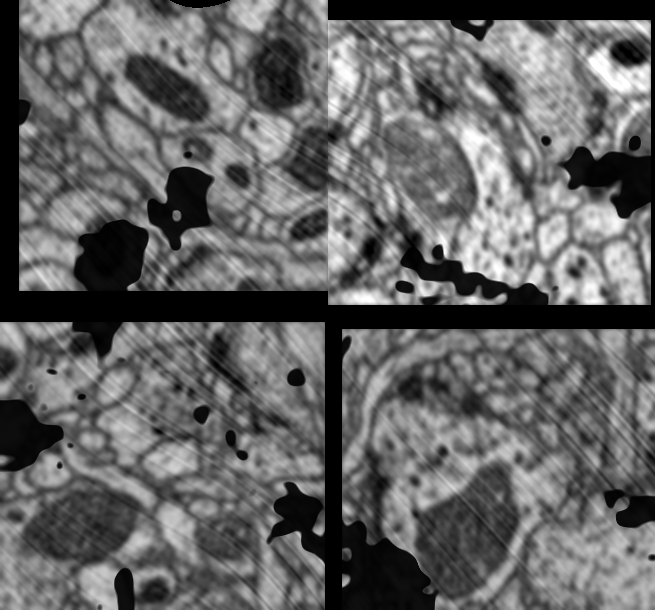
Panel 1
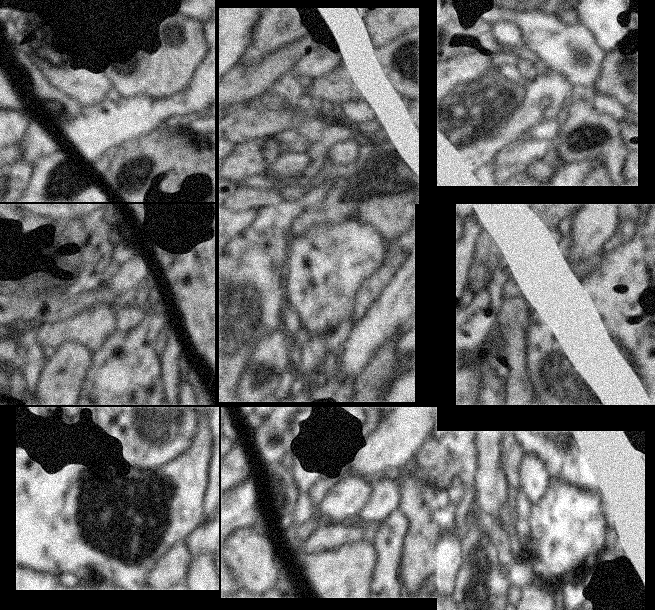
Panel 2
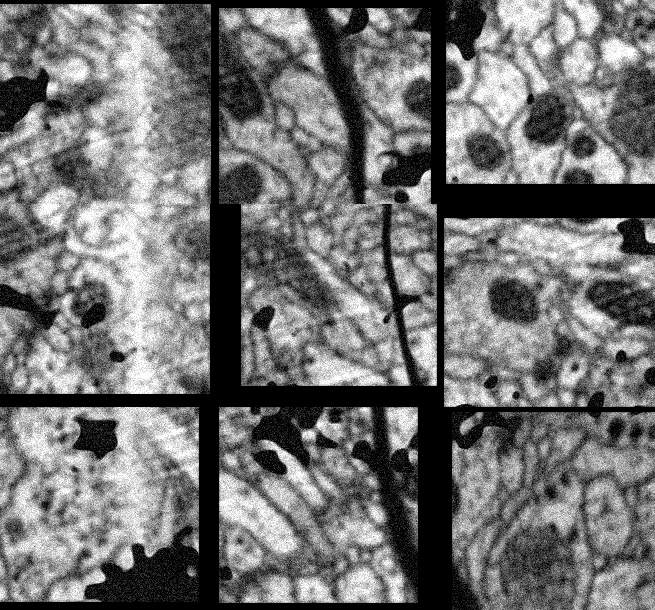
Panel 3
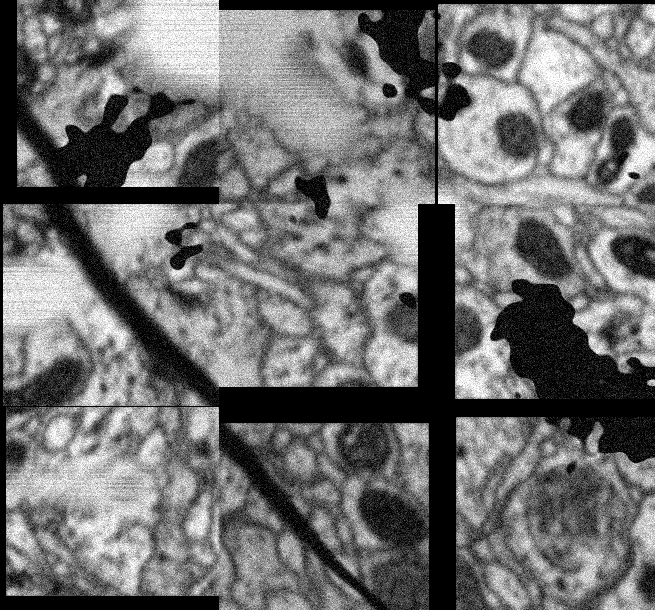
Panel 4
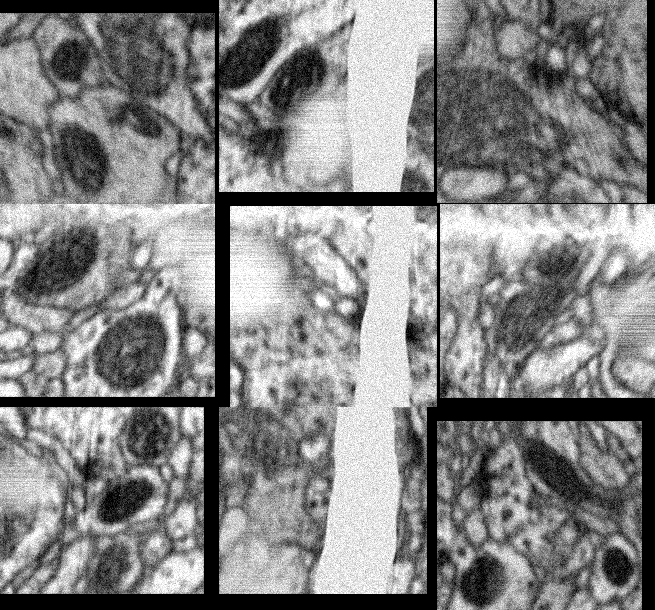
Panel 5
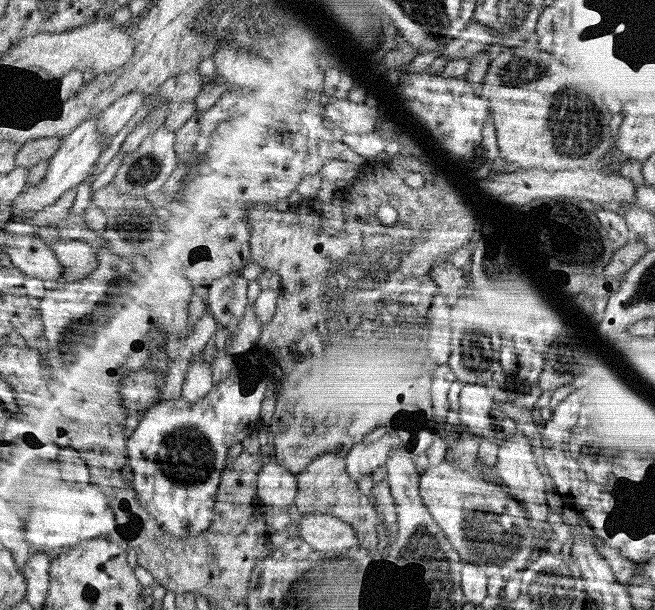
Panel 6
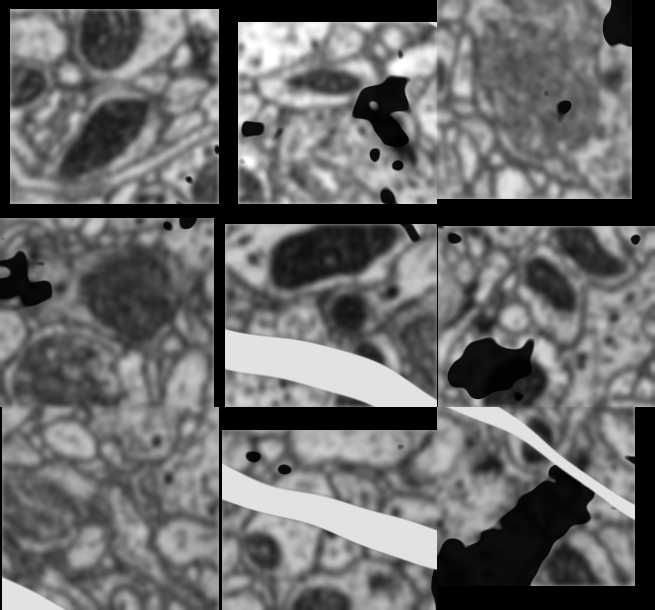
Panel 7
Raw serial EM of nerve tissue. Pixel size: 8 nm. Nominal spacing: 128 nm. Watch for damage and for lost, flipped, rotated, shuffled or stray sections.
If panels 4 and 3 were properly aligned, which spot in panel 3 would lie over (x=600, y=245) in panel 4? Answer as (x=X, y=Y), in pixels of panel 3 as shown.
(x=582, y=294)

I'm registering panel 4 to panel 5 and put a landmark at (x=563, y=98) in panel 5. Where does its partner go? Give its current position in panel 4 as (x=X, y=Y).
(x=83, y=82)

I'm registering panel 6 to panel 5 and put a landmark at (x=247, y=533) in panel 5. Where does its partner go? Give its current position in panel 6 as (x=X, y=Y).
(x=373, y=450)

